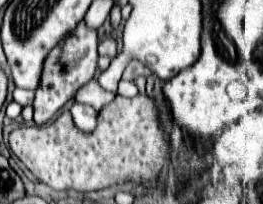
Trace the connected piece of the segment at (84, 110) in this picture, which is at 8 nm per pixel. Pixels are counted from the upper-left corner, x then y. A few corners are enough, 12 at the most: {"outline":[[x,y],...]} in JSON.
{"outline":[[74,103],[70,109],[74,123],[82,131],[96,127],[96,111]]}

